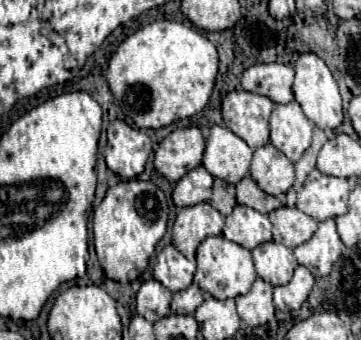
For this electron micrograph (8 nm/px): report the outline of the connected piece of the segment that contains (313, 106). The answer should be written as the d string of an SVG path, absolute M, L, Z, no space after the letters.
M304 53L296 61L294 69L296 69L296 79L294 79L292 89L294 89L296 101L300 103L304 115L320 129L338 129L342 125L342 119L344 119L342 99L340 99L340 93L338 93L338 83L334 81L326 63L314 53Z

